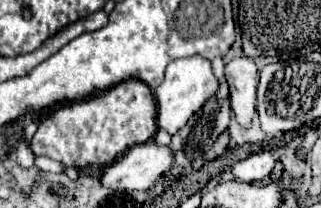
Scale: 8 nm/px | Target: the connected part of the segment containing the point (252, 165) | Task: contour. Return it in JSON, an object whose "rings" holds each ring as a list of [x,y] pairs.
{"rings":[[[270,150],[250,154],[246,160],[238,162],[232,166],[232,174],[236,182],[242,184],[252,184],[252,182],[262,182],[274,168],[274,158]]]}

